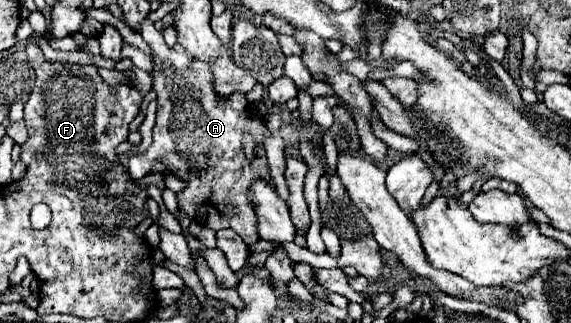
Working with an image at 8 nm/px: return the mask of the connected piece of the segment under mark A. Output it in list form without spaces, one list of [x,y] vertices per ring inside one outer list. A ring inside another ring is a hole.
[[[146,18],[144,22],[140,22],[140,34],[154,52],[152,88],[158,92],[158,112],[152,146],[148,148],[148,152],[134,154],[130,158],[128,171],[131,177],[138,180],[147,175],[156,160],[168,164],[170,170],[174,170],[176,176],[188,184],[186,190],[178,192],[178,204],[182,212],[198,218],[200,224],[216,232],[222,228],[232,228],[248,246],[256,244],[256,216],[248,200],[248,188],[258,178],[272,182],[262,148],[266,134],[262,118],[258,118],[256,110],[240,92],[232,94],[226,104],[220,104],[220,96],[212,90],[210,66],[206,62],[190,58],[184,50],[168,48],[162,32],[154,28],[152,20]],[[242,134],[252,134],[260,142],[258,158],[252,162],[242,150]],[[200,206],[212,206],[208,210],[208,218],[204,216]]]

